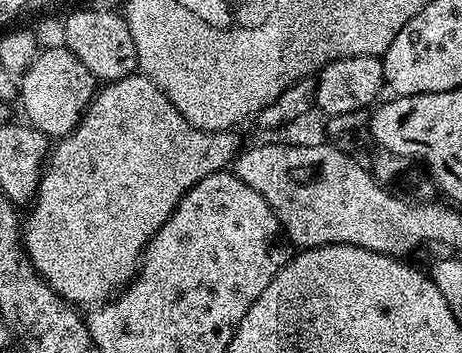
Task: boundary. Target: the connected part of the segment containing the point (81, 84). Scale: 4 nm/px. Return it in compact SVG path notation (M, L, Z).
M61 44L51 47L50 50L42 49L19 78L19 106L25 109L24 121L39 132L43 132L50 140L64 138L81 123L81 117L85 115L85 110L92 102L94 93L95 79L93 74L87 72L87 68L83 68L83 64L79 64L76 56Z

